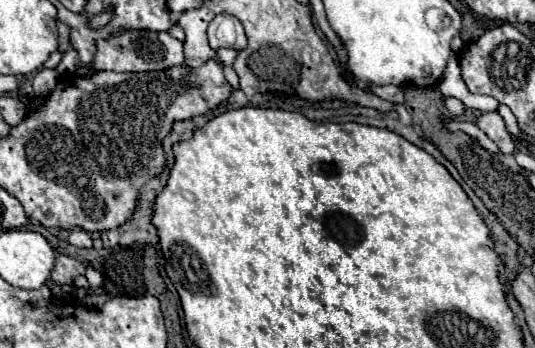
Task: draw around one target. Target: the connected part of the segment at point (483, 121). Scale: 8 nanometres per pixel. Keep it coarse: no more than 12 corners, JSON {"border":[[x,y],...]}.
{"border":[[484,112],[476,126],[504,152],[518,148],[498,112]]}

